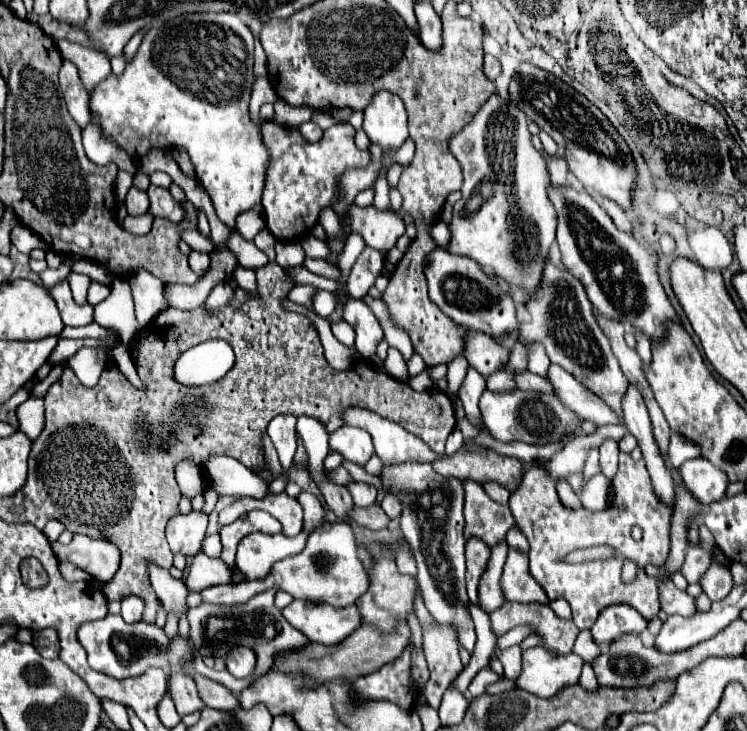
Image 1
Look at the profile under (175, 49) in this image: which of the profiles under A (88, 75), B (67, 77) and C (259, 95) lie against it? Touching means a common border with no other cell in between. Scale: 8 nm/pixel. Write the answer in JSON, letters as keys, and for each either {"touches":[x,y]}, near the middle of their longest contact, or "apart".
{"A":{"touches":[99,82]},"B":{"touches":[88,104]},"C":{"touches":[248,106]}}

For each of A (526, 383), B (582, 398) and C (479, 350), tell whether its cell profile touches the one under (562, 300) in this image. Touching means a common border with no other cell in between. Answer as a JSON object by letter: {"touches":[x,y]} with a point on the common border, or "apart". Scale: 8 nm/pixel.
{"A":{"touches":[515,374]},"B":{"touches":[609,407]},"C":{"touches":[509,354]}}

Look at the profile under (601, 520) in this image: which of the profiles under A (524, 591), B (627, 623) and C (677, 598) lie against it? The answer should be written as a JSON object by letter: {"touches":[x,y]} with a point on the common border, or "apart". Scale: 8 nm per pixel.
{"A":{"touches":[537,582]},"B":{"touches":[620,603]},"C":{"touches":[657,592]}}

